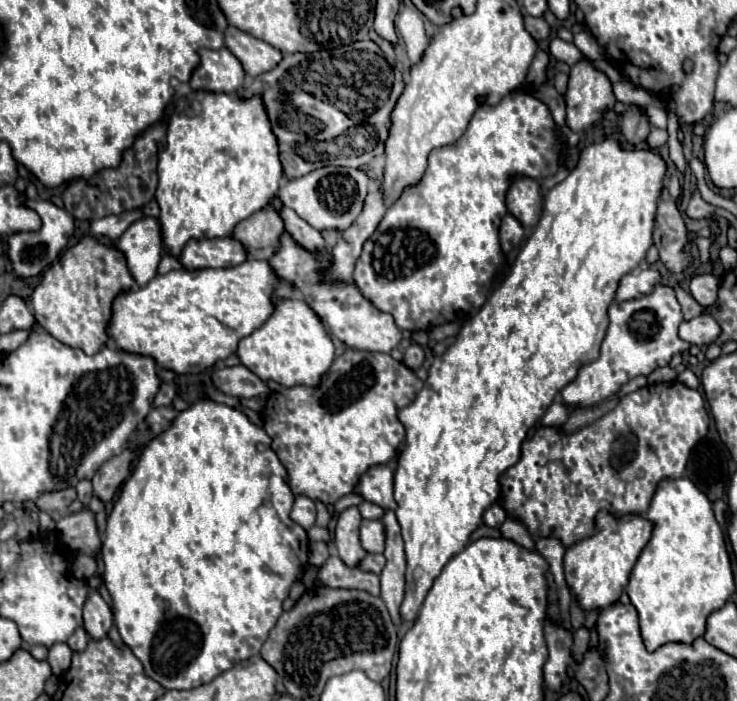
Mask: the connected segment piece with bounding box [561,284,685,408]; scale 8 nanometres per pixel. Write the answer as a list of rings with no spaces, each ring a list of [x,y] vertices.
[[[659,284],[651,294],[643,296],[643,298],[627,300],[627,302],[613,302],[609,306],[609,328],[607,328],[607,334],[605,334],[603,344],[601,344],[601,354],[595,362],[587,364],[587,366],[581,366],[577,378],[561,390],[563,404],[573,406],[573,408],[597,406],[601,402],[617,398],[621,386],[627,384],[631,378],[649,376],[655,368],[667,366],[671,362],[673,354],[685,350],[685,342],[679,338],[681,322],[683,322],[683,312],[681,312],[681,306],[675,298],[675,290],[669,288],[669,286],[663,286],[663,284]]]

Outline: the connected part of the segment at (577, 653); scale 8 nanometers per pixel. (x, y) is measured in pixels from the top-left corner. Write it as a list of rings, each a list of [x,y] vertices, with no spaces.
[[[581,624],[579,630],[575,630],[573,638],[575,638],[575,644],[573,644],[573,658],[575,658],[577,662],[581,662],[581,656],[583,656],[583,652],[585,652],[587,646],[589,646],[589,628],[587,628],[585,624]]]

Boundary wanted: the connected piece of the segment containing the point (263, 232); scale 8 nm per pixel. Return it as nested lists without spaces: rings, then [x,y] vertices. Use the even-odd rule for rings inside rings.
[[[273,198],[263,210],[251,214],[233,230],[233,238],[243,242],[247,254],[257,260],[269,260],[279,252],[279,238],[285,232],[285,222],[281,218],[283,202]]]

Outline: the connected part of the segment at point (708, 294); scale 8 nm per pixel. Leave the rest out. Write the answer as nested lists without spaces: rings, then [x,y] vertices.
[[[703,274],[703,276],[695,276],[691,278],[689,284],[691,296],[705,308],[715,306],[715,302],[719,300],[719,278],[713,274]]]

